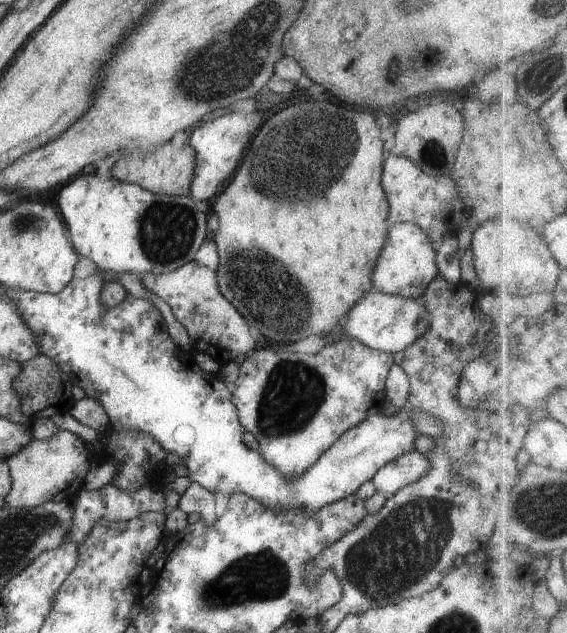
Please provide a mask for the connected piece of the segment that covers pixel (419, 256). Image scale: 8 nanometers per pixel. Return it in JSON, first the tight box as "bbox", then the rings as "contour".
{"bbox":[373,222,438,299],"contour":[[[413,222],[390,224],[385,247],[373,270],[374,289],[411,299],[423,298],[427,285],[438,276],[436,248],[427,232]]]}

